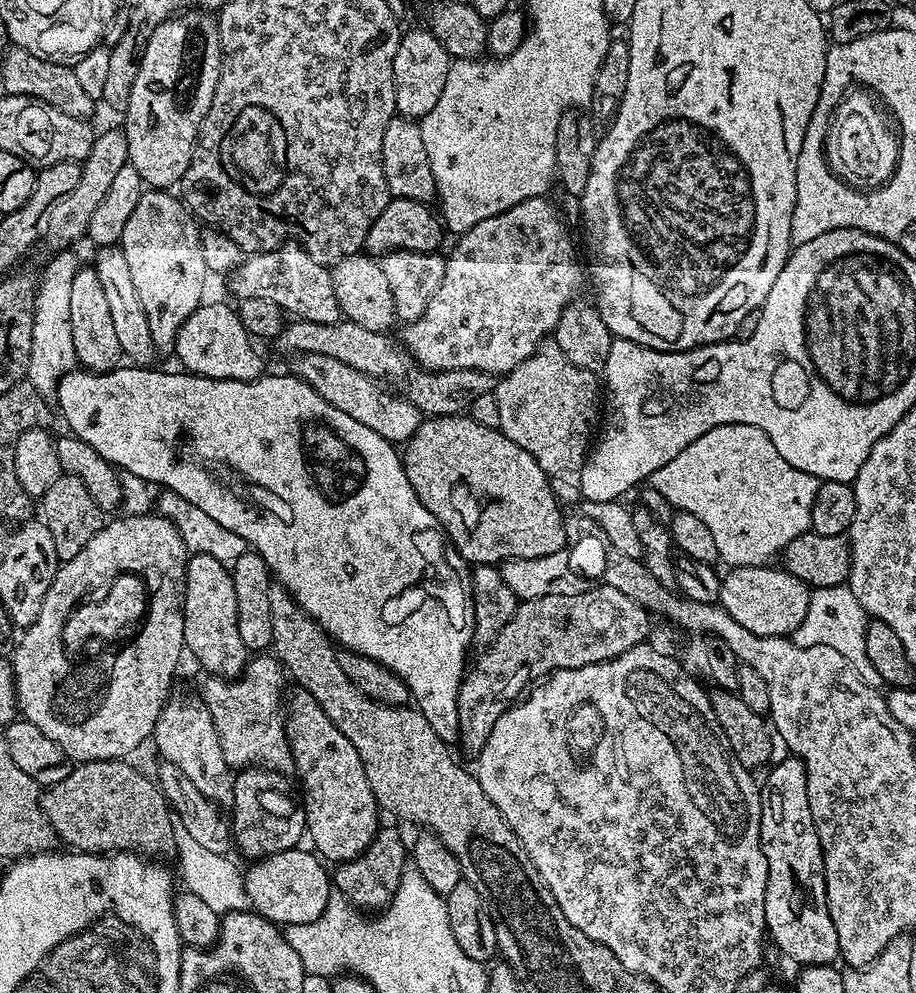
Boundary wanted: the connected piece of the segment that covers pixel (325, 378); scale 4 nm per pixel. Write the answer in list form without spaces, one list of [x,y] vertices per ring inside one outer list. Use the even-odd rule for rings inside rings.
[[[305,352],[291,357],[291,375],[297,376],[302,382],[306,382],[330,406],[342,410],[342,414],[350,414],[362,426],[370,426],[374,434],[382,434],[382,438],[391,440],[393,444],[400,446],[409,440],[418,430],[422,414],[410,401],[403,398],[392,400],[388,392],[383,392],[381,385],[371,376],[363,376],[354,366],[346,366],[346,362],[338,362],[338,358],[330,358],[327,354],[306,354]]]

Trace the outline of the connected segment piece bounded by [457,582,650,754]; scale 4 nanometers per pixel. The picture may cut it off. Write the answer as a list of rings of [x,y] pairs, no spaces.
[[[603,582],[597,584],[597,588],[588,588],[585,592],[565,590],[558,594],[546,594],[542,598],[521,600],[517,603],[516,613],[510,618],[510,622],[502,626],[499,634],[485,647],[488,649],[477,662],[476,669],[474,664],[460,683],[458,718],[460,740],[466,751],[472,752],[471,754],[480,753],[482,746],[486,746],[486,738],[490,738],[490,730],[494,730],[494,722],[498,722],[498,718],[502,718],[502,714],[517,703],[529,691],[530,686],[563,668],[582,668],[605,663],[649,639],[648,609],[634,602],[634,598],[626,598],[626,594],[614,590],[614,586]]]

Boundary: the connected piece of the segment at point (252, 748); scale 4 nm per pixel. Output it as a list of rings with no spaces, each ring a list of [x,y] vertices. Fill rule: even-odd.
[[[253,655],[244,671],[234,680],[214,675],[209,675],[207,679],[198,696],[214,718],[228,767],[233,770],[243,770],[249,766],[283,769],[283,764],[291,761],[292,752],[288,748],[286,712],[282,707],[286,673],[275,655]]]

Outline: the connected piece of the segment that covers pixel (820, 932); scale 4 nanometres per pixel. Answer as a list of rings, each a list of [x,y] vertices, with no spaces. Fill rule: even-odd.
[[[797,756],[785,757],[767,769],[765,788],[760,792],[760,849],[768,867],[764,923],[771,943],[773,940],[794,963],[831,965],[840,955],[838,930],[834,930],[826,902],[824,855],[810,814],[806,770]]]

